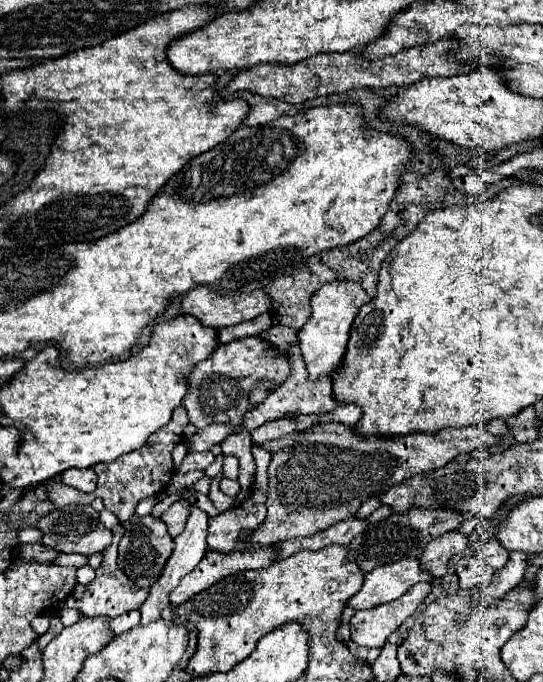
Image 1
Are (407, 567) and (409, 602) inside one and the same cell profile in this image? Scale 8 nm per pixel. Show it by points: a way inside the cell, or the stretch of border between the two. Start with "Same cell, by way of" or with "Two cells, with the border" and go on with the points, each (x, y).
Two cells, with the border (355, 611), (388, 604), (400, 598), (411, 586), (419, 582), (431, 581)

